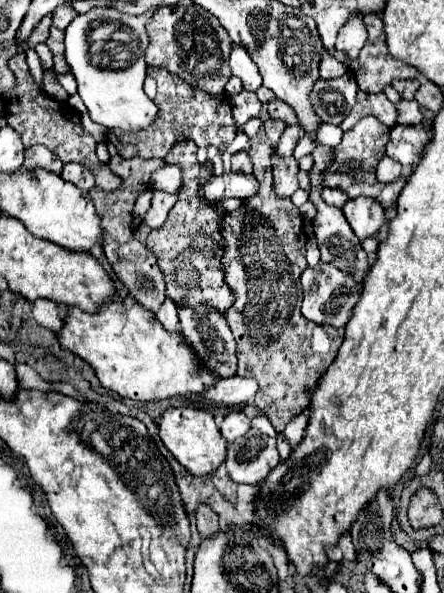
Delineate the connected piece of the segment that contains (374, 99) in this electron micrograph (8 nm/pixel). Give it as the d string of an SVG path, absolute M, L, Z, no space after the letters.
M360 90L358 96L356 96L356 104L354 104L352 112L342 120L340 128L342 130L350 130L364 116L376 116L382 124L392 128L396 124L396 106L386 98L384 92L368 94L368 92Z

